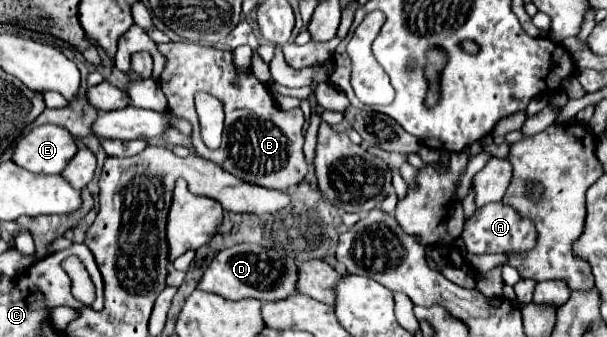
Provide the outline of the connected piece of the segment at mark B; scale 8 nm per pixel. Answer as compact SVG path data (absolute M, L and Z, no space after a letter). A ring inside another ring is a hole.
M167 42L157 44L157 50L165 56L165 68L159 76L159 84L167 96L169 108L175 116L185 118L193 124L193 148L199 156L219 164L233 176L273 190L289 190L297 186L305 174L307 164L303 156L303 110L295 108L283 112L271 94L255 76L237 76L233 68L233 52L219 50L189 42ZM195 92L209 92L225 104L225 132L223 142L217 150L209 150L197 134L197 112L193 104Z

